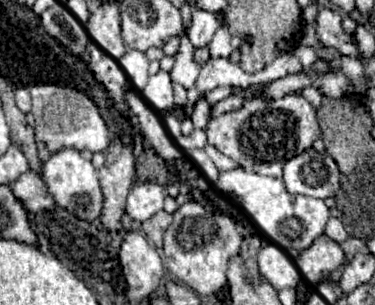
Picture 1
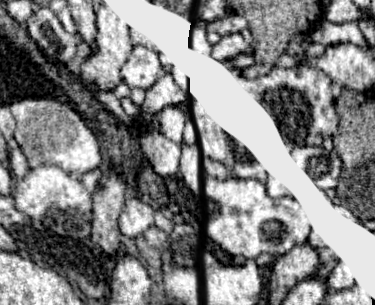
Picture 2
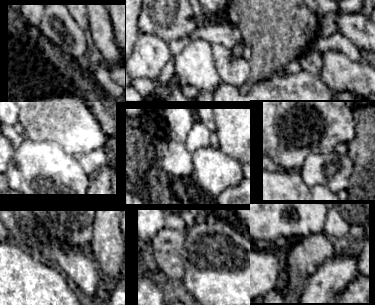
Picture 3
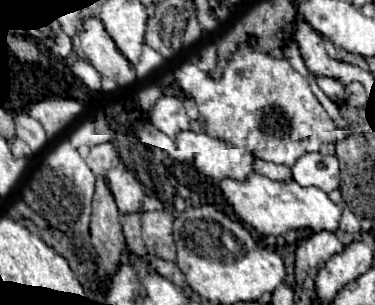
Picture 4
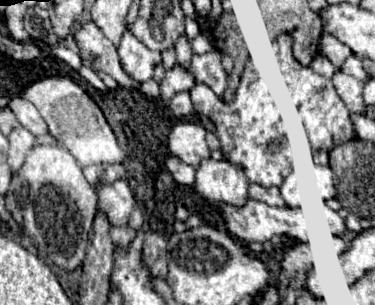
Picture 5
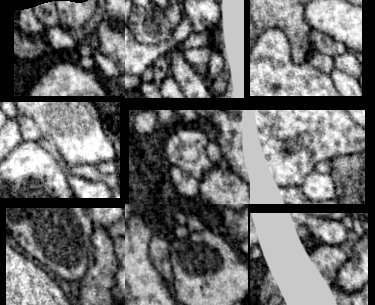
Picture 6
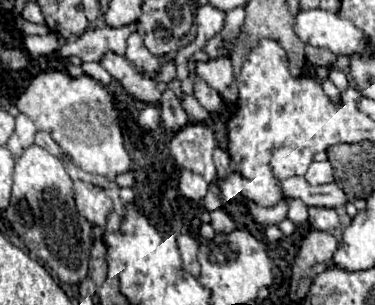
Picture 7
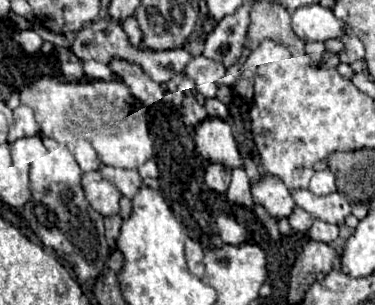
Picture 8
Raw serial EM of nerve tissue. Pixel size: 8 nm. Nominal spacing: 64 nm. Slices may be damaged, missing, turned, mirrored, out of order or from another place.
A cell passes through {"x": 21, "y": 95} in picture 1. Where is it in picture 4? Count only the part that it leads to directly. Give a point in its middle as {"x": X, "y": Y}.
{"x": 33, "y": 132}

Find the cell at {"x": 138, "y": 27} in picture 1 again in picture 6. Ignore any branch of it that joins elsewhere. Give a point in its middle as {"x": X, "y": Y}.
{"x": 156, "y": 12}

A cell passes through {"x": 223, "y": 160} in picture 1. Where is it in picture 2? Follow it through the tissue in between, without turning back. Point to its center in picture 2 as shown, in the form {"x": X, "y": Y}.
{"x": 215, "y": 170}

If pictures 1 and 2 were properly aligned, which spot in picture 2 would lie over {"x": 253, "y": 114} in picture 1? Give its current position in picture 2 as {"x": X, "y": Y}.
{"x": 267, "y": 87}

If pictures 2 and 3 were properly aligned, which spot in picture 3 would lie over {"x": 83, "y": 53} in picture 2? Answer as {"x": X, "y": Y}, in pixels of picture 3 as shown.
{"x": 96, "y": 52}

